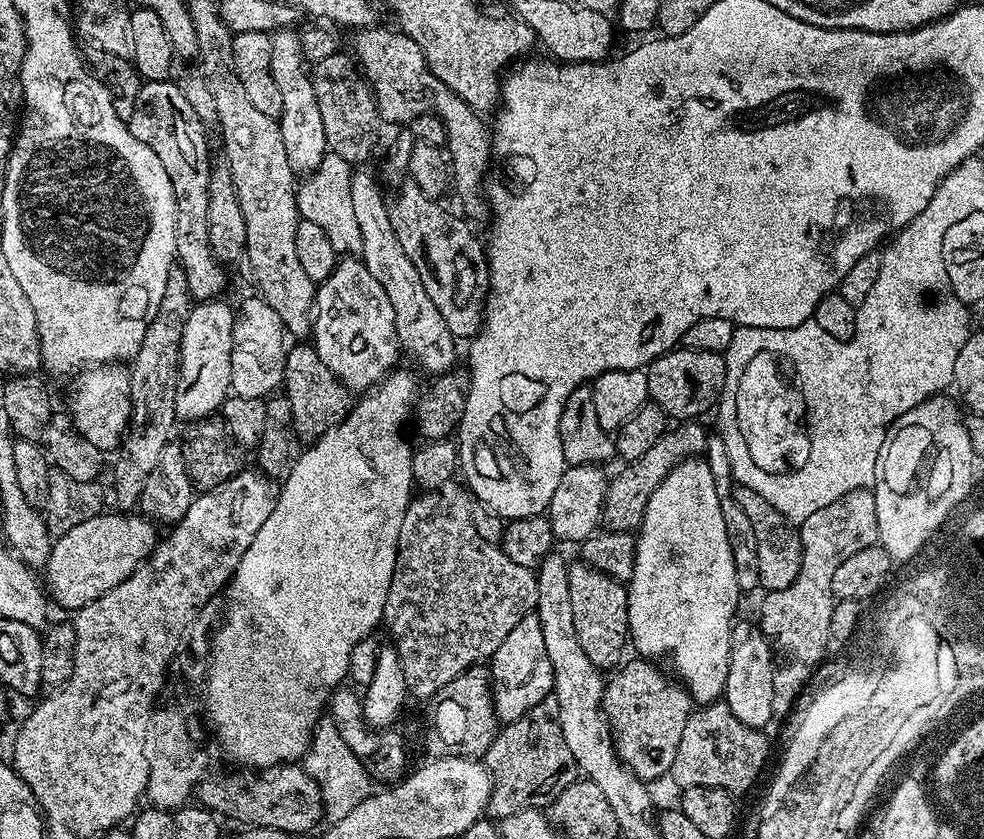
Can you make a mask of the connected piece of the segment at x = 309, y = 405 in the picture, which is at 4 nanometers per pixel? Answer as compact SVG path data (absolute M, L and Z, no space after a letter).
M300 342L297 348L294 346L287 349L285 358L285 370L282 383L283 395L290 402L290 414L294 414L293 430L298 434L301 445L315 444L322 439L331 428L343 422L352 410L354 396L350 389L340 381L318 358L315 347L308 342Z

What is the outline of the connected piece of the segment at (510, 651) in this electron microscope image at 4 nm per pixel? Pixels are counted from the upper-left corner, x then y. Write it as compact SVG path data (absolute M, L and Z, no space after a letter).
M529 614L502 638L502 646L492 655L490 661L492 701L496 704L497 721L509 724L526 710L534 710L542 698L553 695L554 666L550 666L550 654L546 654L546 642L542 638L542 622L535 614Z

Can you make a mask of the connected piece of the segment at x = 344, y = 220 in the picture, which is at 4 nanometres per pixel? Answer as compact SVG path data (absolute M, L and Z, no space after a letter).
M329 152L315 172L299 181L296 189L296 205L301 220L322 226L322 230L326 230L326 238L330 238L338 254L359 254L362 250L362 229L358 227L358 217L354 214L354 201L350 194L353 171L353 165L338 158L338 154Z

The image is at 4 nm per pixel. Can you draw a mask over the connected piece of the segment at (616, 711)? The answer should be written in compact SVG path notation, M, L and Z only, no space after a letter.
M635 659L621 663L607 677L604 717L612 729L616 755L621 762L639 780L653 782L659 776L667 777L671 773L674 754L678 754L678 742L682 742L682 730L694 711L694 701L679 679L668 680L667 674L655 668L651 659Z

